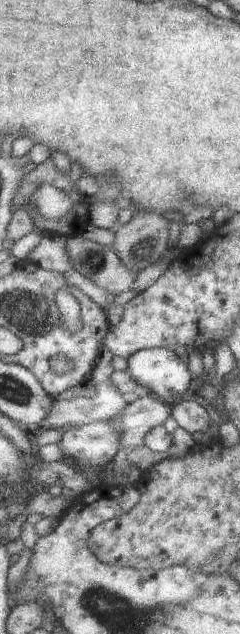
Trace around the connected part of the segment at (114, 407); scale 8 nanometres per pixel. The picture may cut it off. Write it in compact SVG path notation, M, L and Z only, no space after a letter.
M102 347L99 356L96 359L95 369L91 384L96 388L96 396L94 398L73 398L69 400L54 401L53 409L47 413L47 417L41 421L40 426L45 429L64 429L67 425L75 423L92 424L93 421L105 421L115 419L121 415L121 411L128 406L127 399L121 395L121 391L113 385L113 381L109 379L109 375L115 370L113 367L114 354L109 347Z

